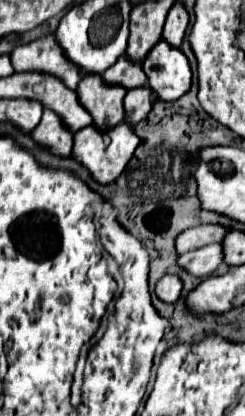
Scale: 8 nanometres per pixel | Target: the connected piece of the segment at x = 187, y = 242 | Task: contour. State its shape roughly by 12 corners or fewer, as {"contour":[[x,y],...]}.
{"contour":[[202,224],[178,236],[178,254],[222,244],[224,224]]}

